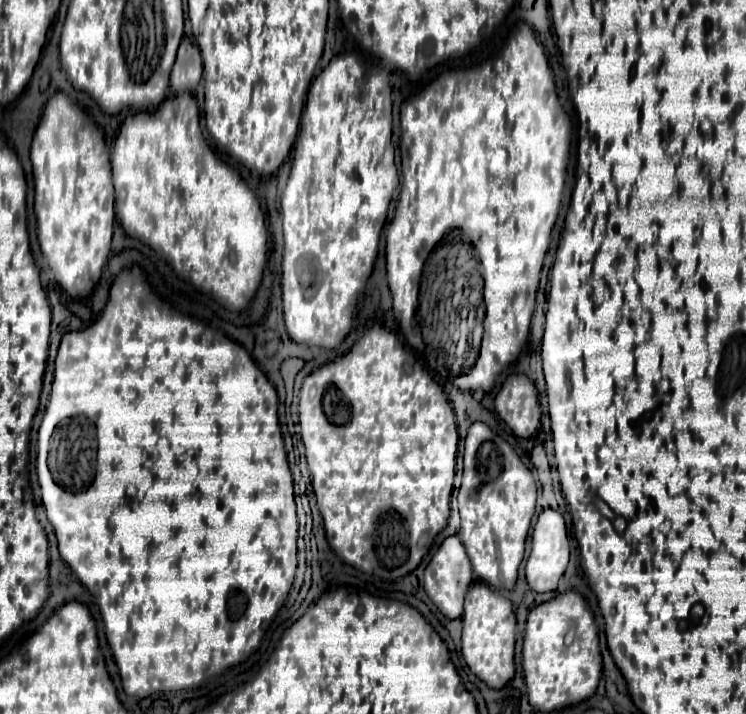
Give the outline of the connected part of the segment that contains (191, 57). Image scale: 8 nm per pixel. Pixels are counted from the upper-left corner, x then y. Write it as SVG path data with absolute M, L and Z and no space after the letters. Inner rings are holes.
M185 37L181 41L177 61L171 71L171 91L193 91L201 79L203 73L203 63L199 49Z

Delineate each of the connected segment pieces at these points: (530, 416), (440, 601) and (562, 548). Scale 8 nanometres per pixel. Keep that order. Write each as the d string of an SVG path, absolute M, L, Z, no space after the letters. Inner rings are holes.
M523 373L509 375L497 397L495 411L519 437L531 437L539 429L541 409L537 401L537 389Z
M451 535L441 543L441 547L437 549L437 553L433 555L431 563L425 569L425 585L423 585L425 593L429 595L429 599L439 607L439 611L445 617L457 619L463 615L463 597L471 583L473 583L473 569L471 569L469 557L465 553L465 545L461 543L461 539L457 535Z
M543 509L537 517L537 523L533 527L533 537L531 537L531 553L525 565L525 575L527 583L533 591L545 593L545 591L555 591L561 575L565 573L565 567L569 563L569 539L567 539L567 529L565 529L565 519L559 511L555 509Z

